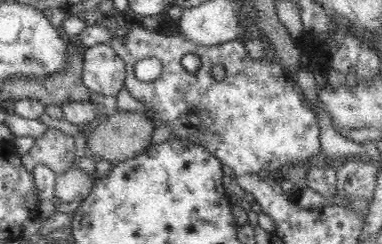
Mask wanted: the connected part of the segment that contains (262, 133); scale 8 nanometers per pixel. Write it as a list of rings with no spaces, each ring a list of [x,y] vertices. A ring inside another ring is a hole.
[[[163,24],[157,29],[135,27],[127,31],[125,37],[114,35],[108,43],[117,56],[125,62],[124,87],[135,99],[149,108],[143,111],[143,116],[149,118],[155,128],[168,125],[173,137],[180,137],[185,141],[200,145],[217,157],[222,165],[231,167],[236,176],[259,173],[263,169],[269,172],[277,171],[282,165],[304,163],[309,165],[320,155],[319,133],[321,129],[319,129],[317,113],[313,111],[313,107],[307,102],[297,85],[297,78],[285,70],[285,67],[279,61],[275,61],[269,53],[256,61],[251,59],[241,38],[221,45],[213,45],[213,47],[200,47],[184,37],[181,30],[169,31]],[[189,53],[197,55],[201,60],[201,66],[194,73],[187,72],[181,64],[183,57]],[[151,57],[157,57],[161,62],[161,75],[155,81],[143,83],[133,75],[133,67],[137,61]],[[217,65],[221,65],[226,71],[222,81],[211,75],[211,69]]]

